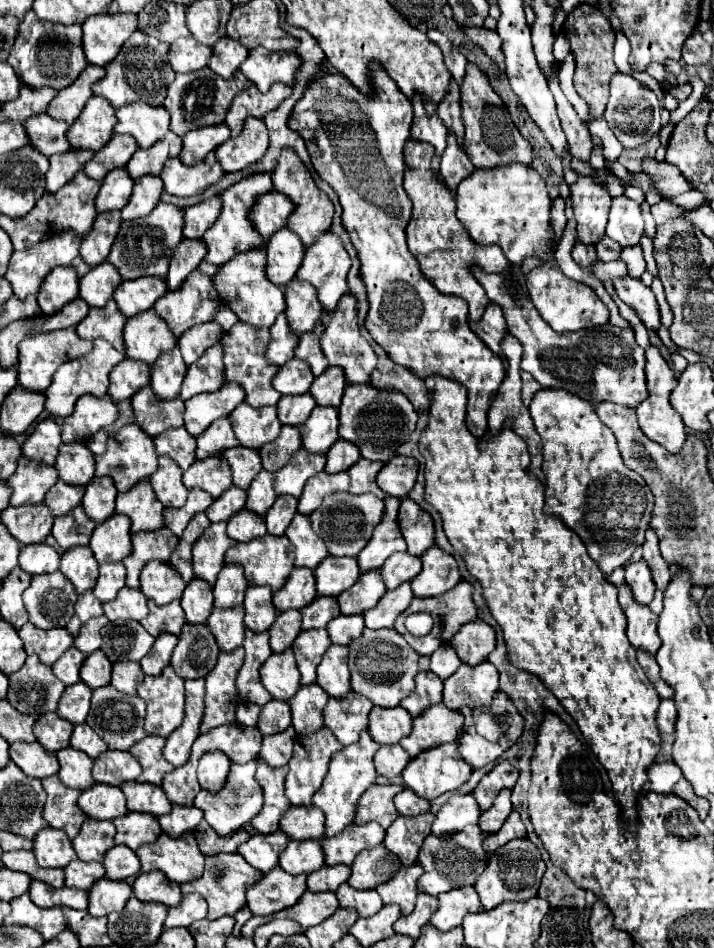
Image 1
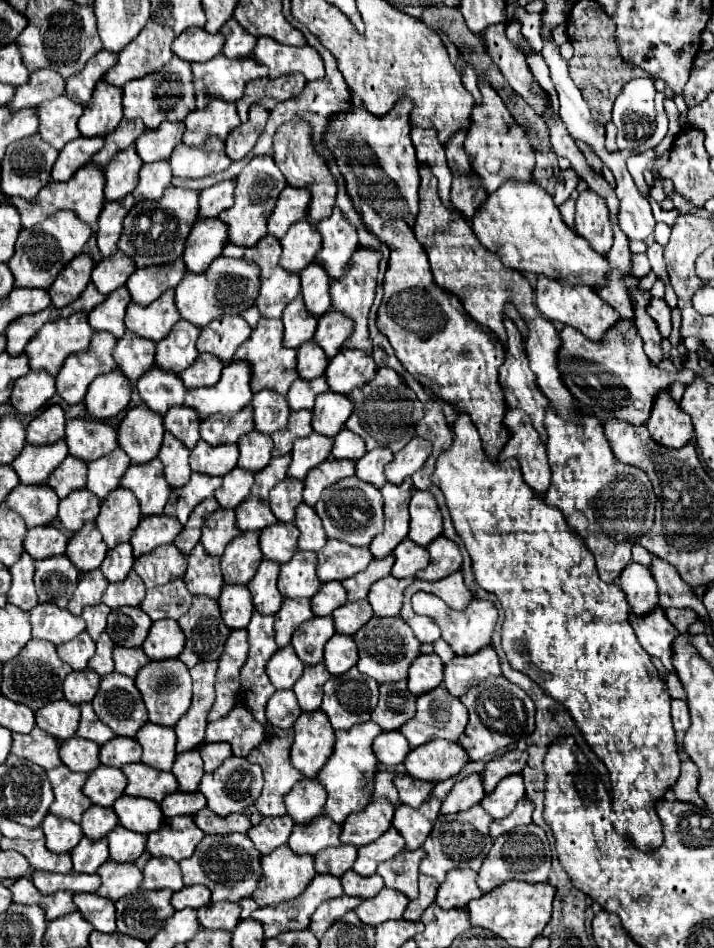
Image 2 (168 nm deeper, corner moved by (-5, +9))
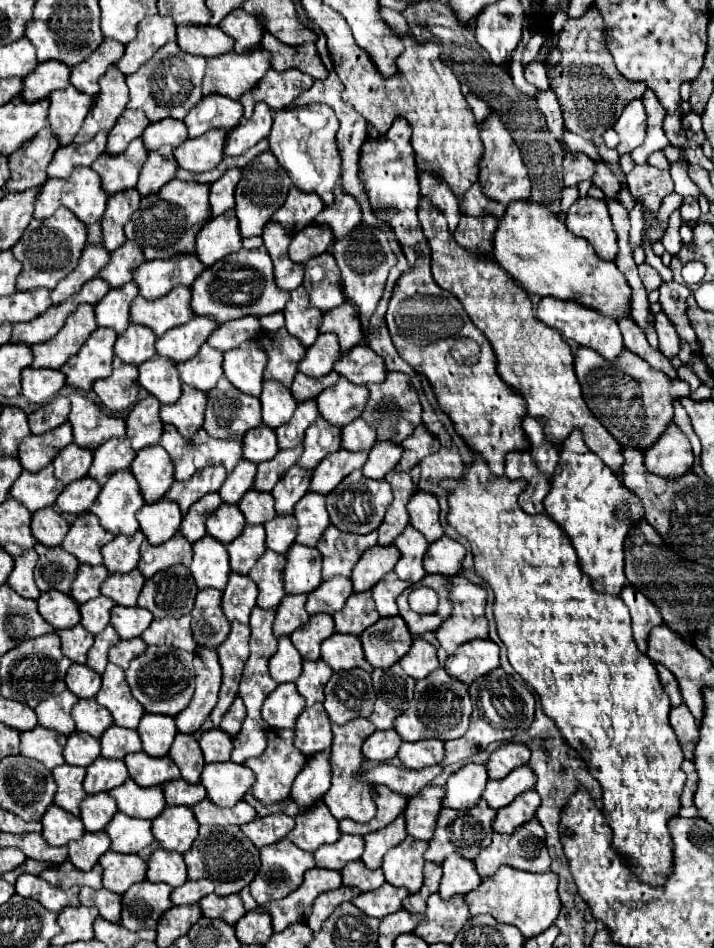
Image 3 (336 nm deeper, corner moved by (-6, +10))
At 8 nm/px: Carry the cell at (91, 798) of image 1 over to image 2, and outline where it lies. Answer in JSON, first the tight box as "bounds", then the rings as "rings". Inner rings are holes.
{"bounds":[83,765,127,807],"rings":[[[99,765],[95,771],[89,773],[83,785],[83,793],[91,799],[93,805],[111,807],[115,799],[123,795],[125,785],[127,785],[127,779],[121,769]]]}

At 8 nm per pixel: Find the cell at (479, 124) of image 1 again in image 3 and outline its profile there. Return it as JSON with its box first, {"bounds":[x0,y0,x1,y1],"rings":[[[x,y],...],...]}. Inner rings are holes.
{"bounds":[480,112,530,204],"rings":[[[490,112],[490,118],[484,120],[484,124],[480,126],[480,138],[484,144],[484,156],[480,158],[480,184],[482,184],[482,192],[492,198],[498,200],[502,204],[508,204],[510,200],[520,200],[520,198],[530,198],[530,176],[528,170],[522,162],[520,150],[514,144],[510,132],[506,130],[506,126],[500,120],[498,112]]]}

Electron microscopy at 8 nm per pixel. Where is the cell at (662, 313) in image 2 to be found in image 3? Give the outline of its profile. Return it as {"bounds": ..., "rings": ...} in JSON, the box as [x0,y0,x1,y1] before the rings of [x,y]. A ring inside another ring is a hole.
{"bounds":[654,312,680,358],"rings":[[[664,312],[654,314],[654,328],[658,334],[658,342],[660,342],[660,352],[668,358],[672,358],[674,354],[678,354],[680,350],[680,338],[676,334],[674,324],[670,322],[670,318]]]}

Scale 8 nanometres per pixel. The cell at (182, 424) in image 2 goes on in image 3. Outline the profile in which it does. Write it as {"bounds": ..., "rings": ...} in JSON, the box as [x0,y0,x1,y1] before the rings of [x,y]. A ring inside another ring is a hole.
{"bounds":[160,384,206,440],"rings":[[[182,384],[180,400],[176,404],[162,406],[160,418],[162,422],[176,426],[176,430],[186,440],[190,440],[204,422],[204,408],[206,408],[206,394]]]}

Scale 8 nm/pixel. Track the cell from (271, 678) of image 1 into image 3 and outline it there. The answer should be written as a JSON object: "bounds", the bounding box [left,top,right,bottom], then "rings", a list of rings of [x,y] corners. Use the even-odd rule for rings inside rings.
{"bounds":[268,636,302,682],"rings":[[[288,636],[278,640],[278,650],[270,658],[268,670],[276,682],[296,682],[302,674],[302,656],[298,654]]]}

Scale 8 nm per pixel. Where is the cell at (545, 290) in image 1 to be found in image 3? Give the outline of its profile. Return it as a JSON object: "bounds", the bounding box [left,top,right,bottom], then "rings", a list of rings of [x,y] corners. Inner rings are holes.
{"bounds":[536,298,622,360],"rings":[[[542,298],[536,308],[538,320],[542,320],[546,326],[556,328],[566,338],[576,340],[582,346],[588,346],[596,352],[600,352],[606,360],[614,360],[622,348],[622,332],[618,324],[612,318],[606,318],[606,314],[598,314],[596,310],[590,310],[590,306],[582,306],[580,302],[560,302],[558,298]]]}

